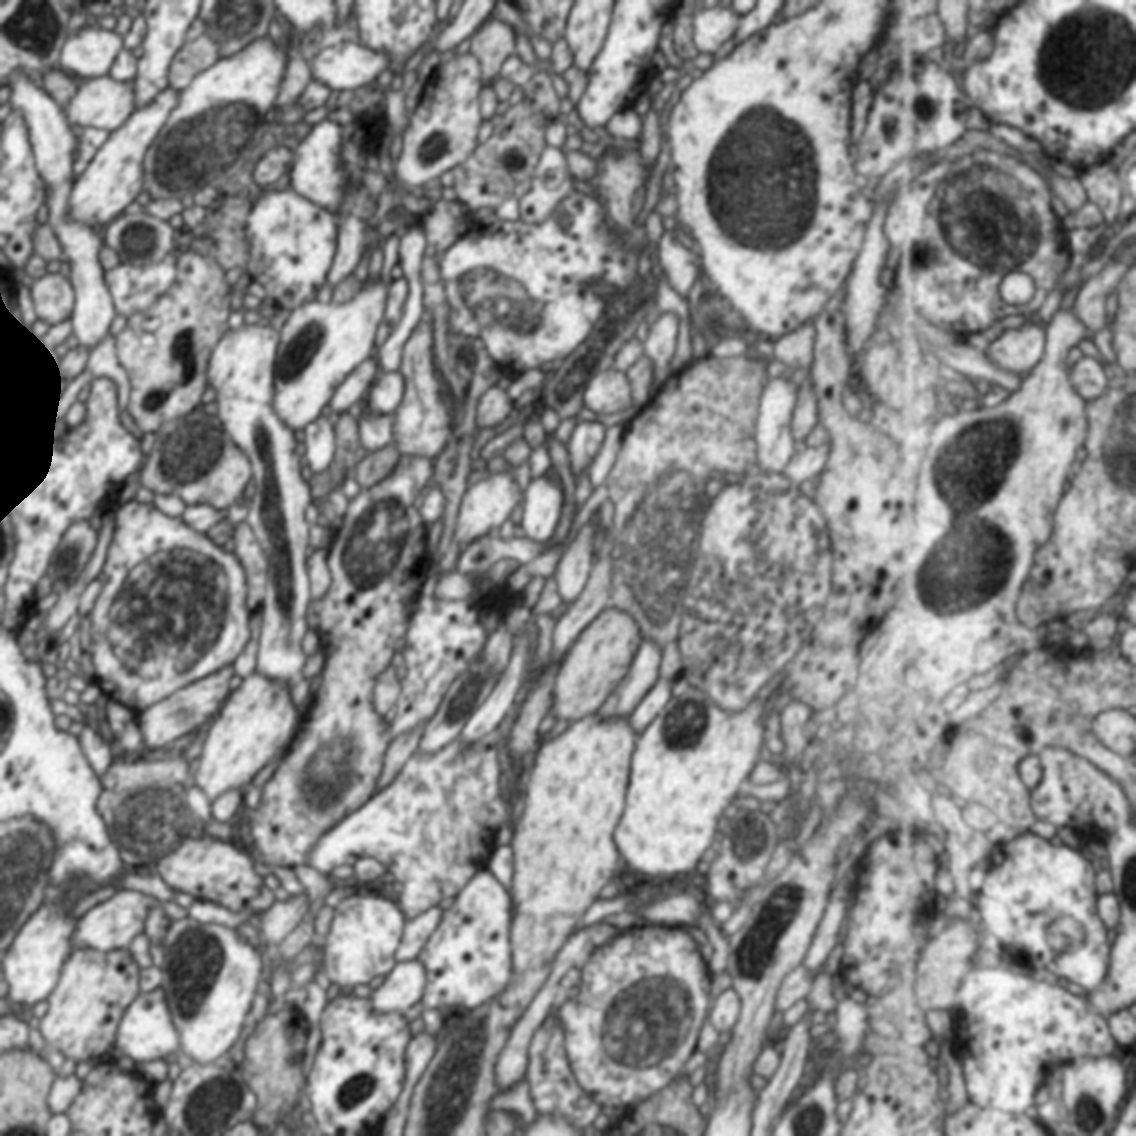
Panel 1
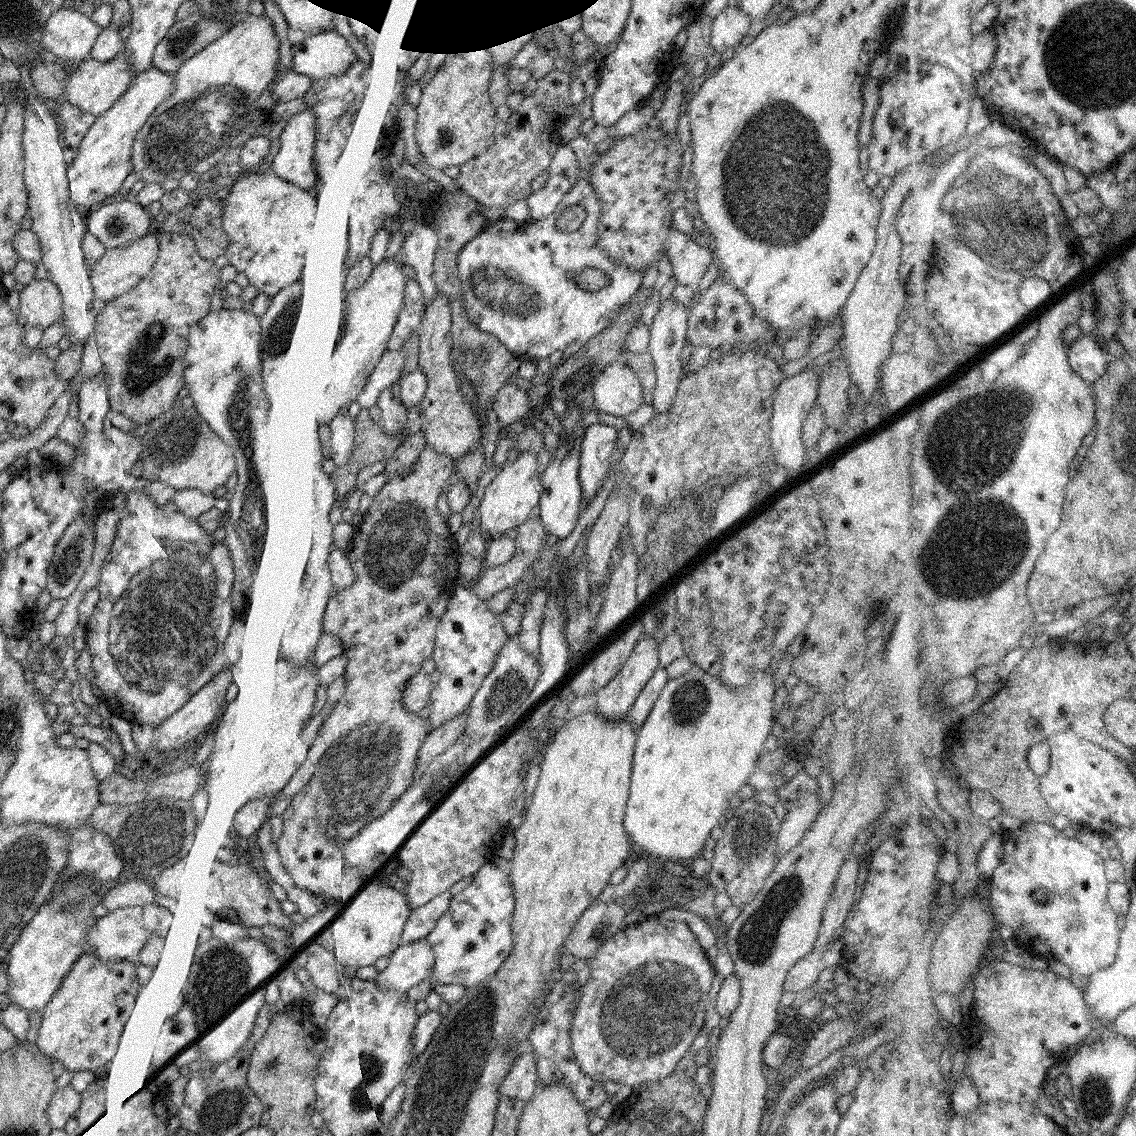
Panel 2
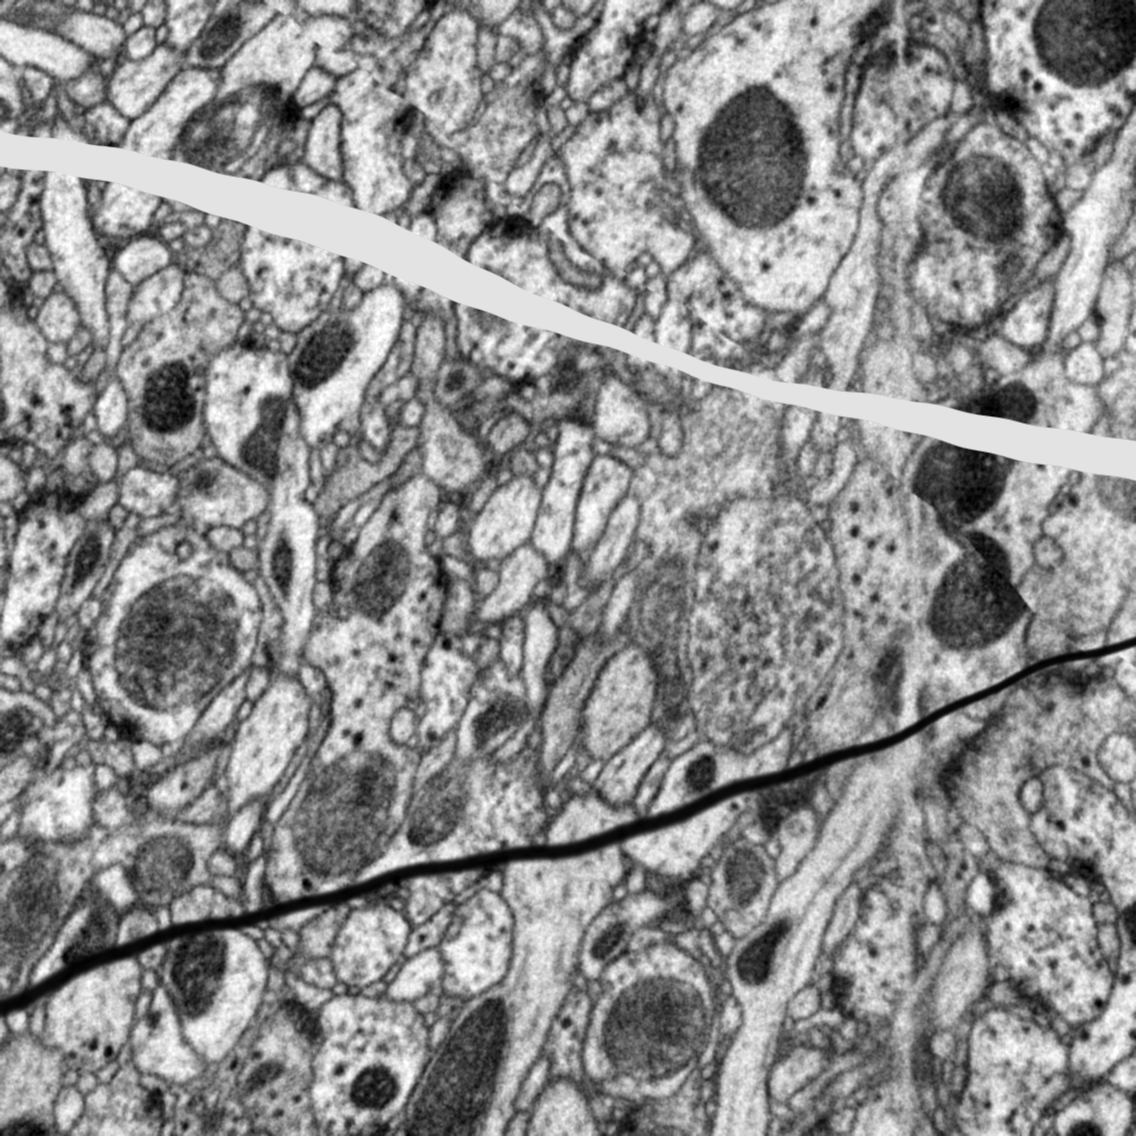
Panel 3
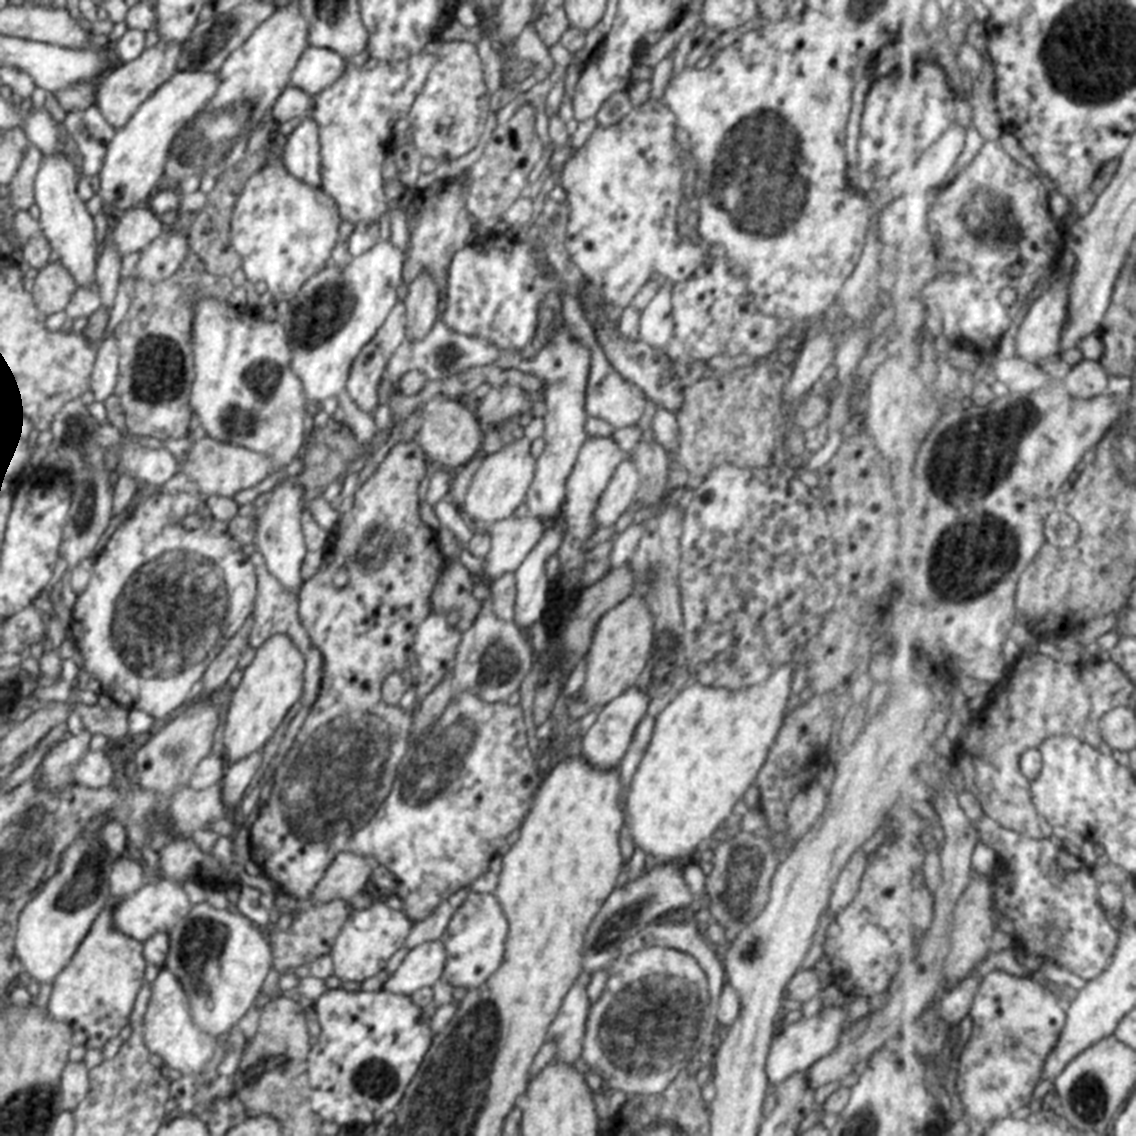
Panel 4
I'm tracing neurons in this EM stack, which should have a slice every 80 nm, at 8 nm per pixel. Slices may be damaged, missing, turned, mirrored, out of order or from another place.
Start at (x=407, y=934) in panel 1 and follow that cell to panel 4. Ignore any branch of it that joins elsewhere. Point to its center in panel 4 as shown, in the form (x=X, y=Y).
(x=432, y=928)

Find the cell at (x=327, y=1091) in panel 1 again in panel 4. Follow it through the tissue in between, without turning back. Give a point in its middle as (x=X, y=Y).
(x=371, y=1043)

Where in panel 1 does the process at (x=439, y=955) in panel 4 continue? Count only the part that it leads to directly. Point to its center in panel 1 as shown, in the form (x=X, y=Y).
(x=403, y=988)

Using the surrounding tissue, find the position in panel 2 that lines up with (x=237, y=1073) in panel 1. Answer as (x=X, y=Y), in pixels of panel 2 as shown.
(x=247, y=1079)

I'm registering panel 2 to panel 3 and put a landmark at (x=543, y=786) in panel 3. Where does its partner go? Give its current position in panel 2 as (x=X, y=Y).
(x=541, y=723)

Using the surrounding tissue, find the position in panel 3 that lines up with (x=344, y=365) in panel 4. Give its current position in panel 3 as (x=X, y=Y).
(x=352, y=394)

